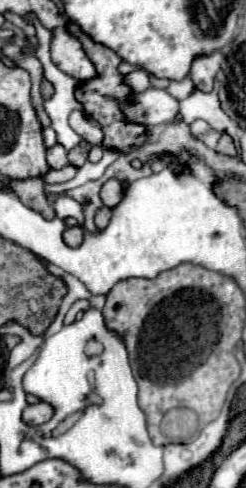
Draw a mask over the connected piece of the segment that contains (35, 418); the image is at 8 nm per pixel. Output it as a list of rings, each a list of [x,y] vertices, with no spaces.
[[[37,402],[37,404],[27,406],[27,410],[23,412],[23,420],[25,420],[27,424],[37,426],[37,424],[45,424],[53,414],[55,414],[55,410],[53,410],[51,404],[47,404],[47,402]]]

